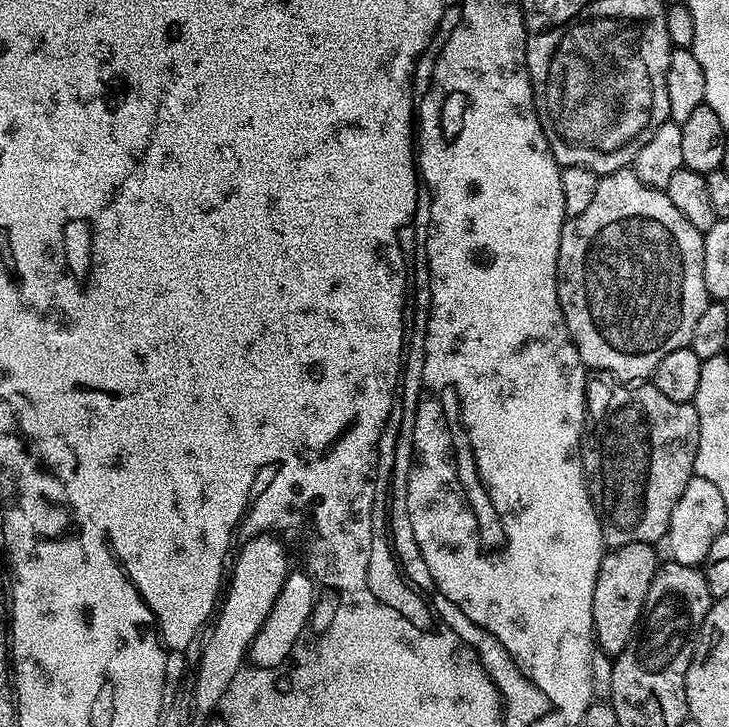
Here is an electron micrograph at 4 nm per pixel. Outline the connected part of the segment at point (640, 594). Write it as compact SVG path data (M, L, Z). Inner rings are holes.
M634 542L605 551L598 570L598 578L594 582L592 599L592 630L601 653L615 658L628 645L628 639L640 621L640 612L644 608L650 582L658 567L656 550L653 545Z

